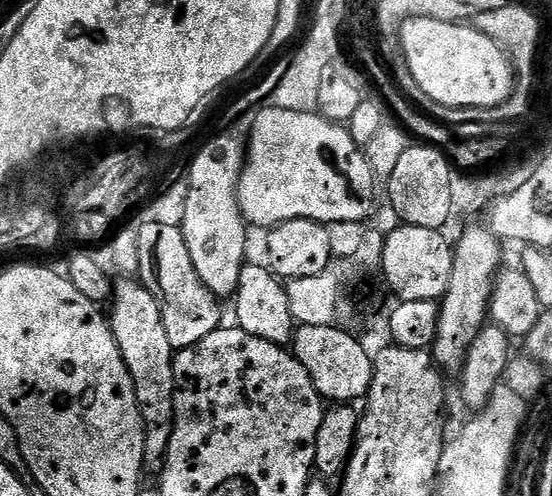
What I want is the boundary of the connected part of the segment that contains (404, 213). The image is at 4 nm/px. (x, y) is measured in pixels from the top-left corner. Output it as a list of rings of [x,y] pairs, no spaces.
[[[428,144],[409,145],[387,179],[388,205],[406,226],[444,231],[455,214],[451,196],[453,171],[446,151]]]

